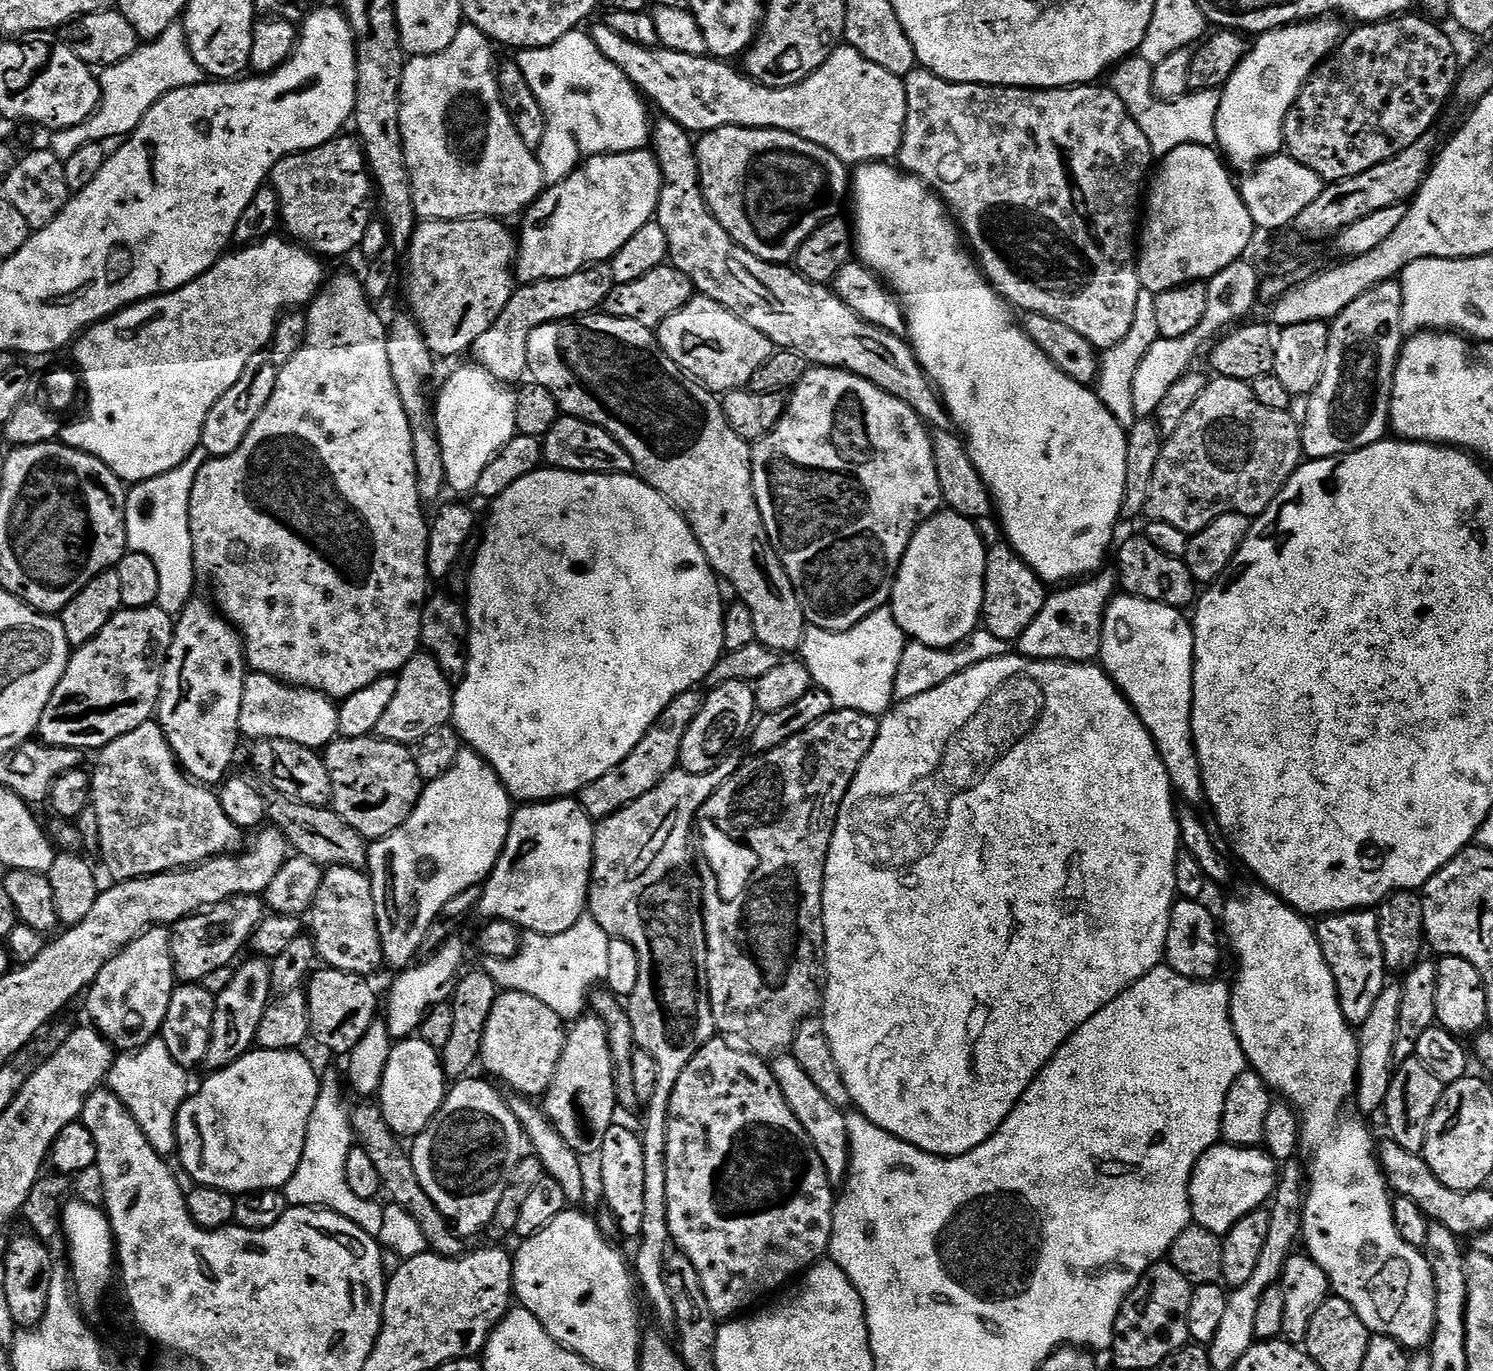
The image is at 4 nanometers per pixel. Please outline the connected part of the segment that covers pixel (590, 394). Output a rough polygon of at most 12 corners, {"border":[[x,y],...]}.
{"border":[[603,314],[538,326],[528,376],[606,430],[799,653],[753,445],[657,333]]}

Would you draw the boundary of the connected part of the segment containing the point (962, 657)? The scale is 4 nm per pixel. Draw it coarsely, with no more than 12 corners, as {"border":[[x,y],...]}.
{"border":[[983,626],[952,648],[908,642],[893,694],[918,698],[982,662],[1009,641]]}

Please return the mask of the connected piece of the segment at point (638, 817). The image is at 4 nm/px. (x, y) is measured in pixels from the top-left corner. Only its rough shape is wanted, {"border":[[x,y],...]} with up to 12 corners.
{"border":[[738,771],[666,774],[595,825],[587,911],[638,950],[658,1066],[634,1275],[661,1329],[670,1094],[717,1035],[702,983],[700,807]]}

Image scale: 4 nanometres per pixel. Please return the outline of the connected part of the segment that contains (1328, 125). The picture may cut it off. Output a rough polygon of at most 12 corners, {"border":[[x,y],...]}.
{"border":[[1368,22],[1312,71],[1287,155],[1354,178],[1433,131],[1439,23]]}

